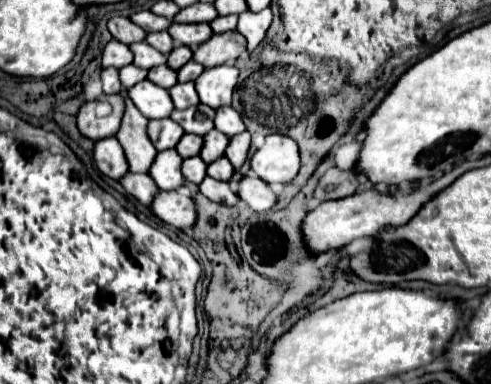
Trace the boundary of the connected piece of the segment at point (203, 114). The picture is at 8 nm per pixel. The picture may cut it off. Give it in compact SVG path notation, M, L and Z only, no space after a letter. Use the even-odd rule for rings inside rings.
M196 105L188 107L184 111L174 111L170 119L174 119L186 133L196 133L196 135L206 135L206 131L214 129L214 115L216 109L206 107L206 105Z

